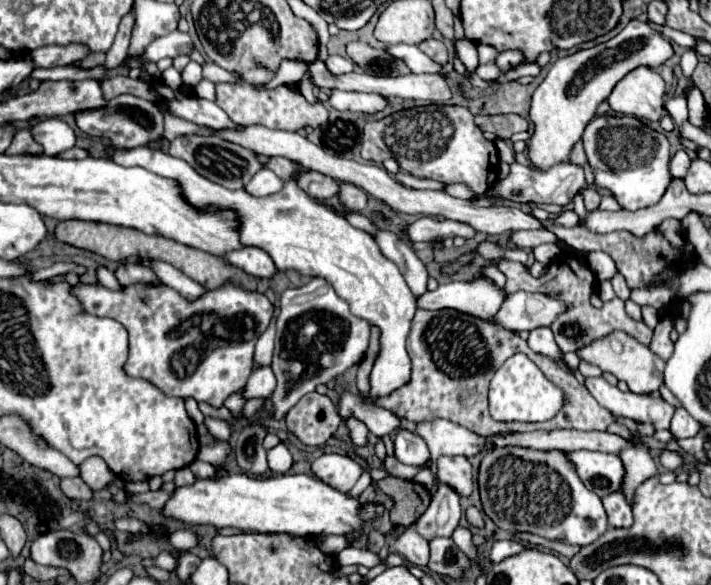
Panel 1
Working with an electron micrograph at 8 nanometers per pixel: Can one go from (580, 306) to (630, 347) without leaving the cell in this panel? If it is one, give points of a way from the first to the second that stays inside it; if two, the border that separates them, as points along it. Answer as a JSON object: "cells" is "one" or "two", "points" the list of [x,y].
{"cells":"two","points":[[575,352],[578,348],[589,344],[589,341],[597,340],[615,331],[627,332],[630,336],[636,338],[638,342],[649,346]]}

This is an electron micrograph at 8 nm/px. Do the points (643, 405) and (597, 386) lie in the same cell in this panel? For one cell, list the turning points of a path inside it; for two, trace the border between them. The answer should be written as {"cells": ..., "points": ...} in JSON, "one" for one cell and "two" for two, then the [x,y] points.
{"cells":"one","points":[[618,402]]}

